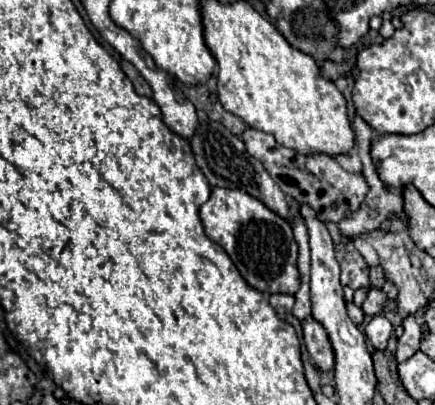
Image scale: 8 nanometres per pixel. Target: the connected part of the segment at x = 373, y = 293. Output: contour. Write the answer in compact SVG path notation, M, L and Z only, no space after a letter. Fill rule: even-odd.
M370 288L370 292L368 292L368 298L366 298L364 306L362 306L364 314L368 314L368 316L376 316L376 314L380 314L382 306L386 304L386 300L388 300L388 296L386 296L386 292L384 292L384 290Z

